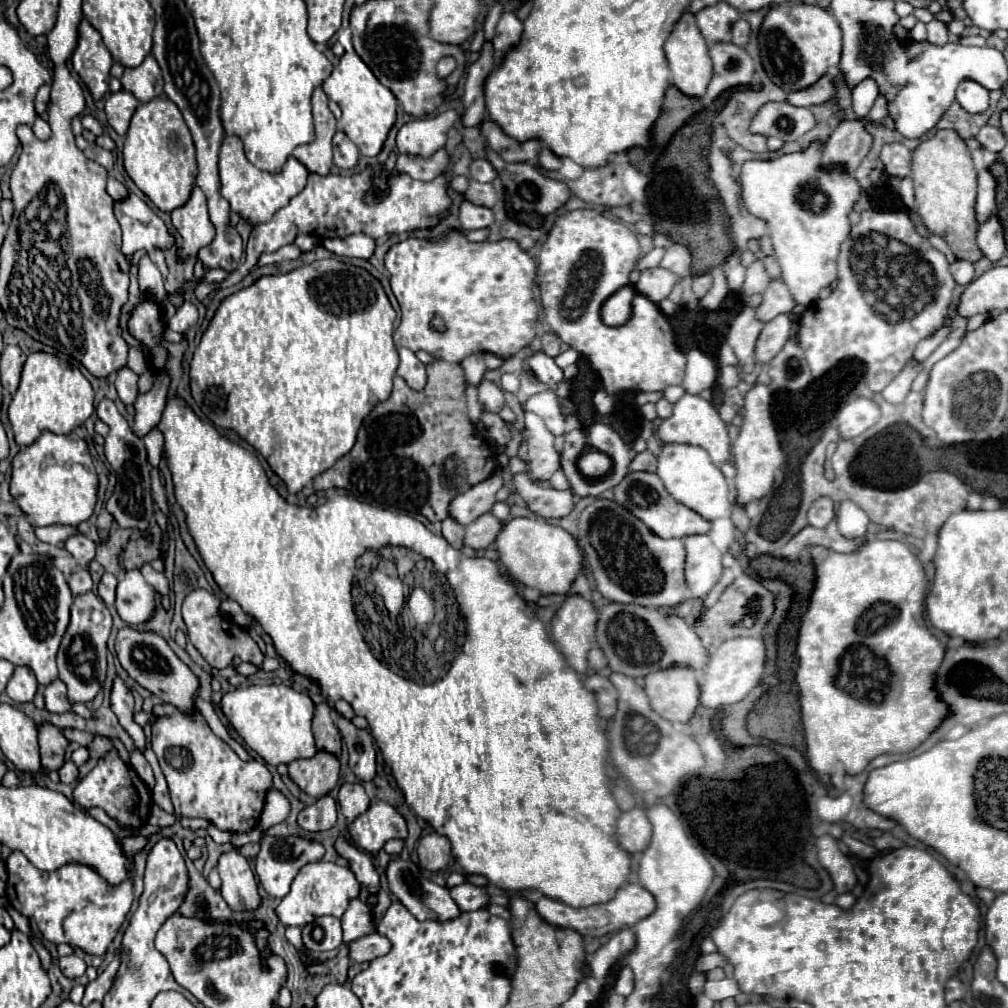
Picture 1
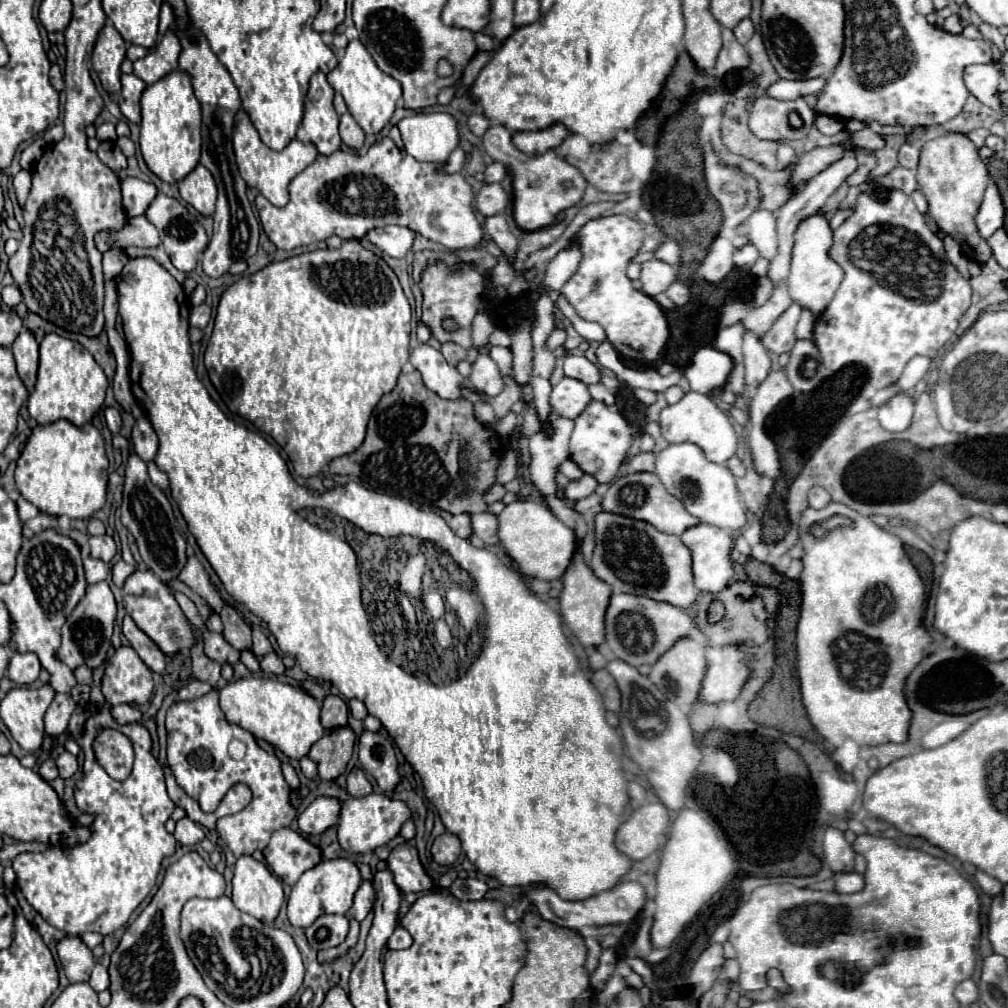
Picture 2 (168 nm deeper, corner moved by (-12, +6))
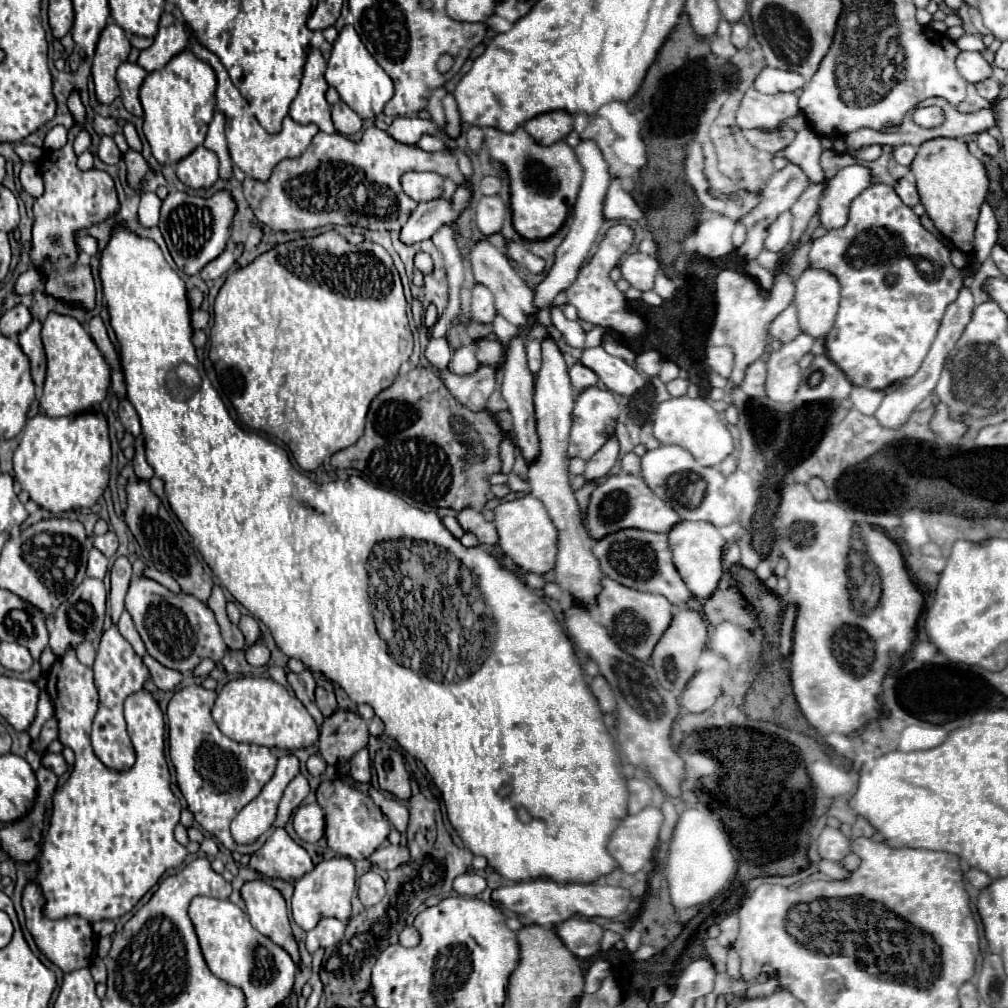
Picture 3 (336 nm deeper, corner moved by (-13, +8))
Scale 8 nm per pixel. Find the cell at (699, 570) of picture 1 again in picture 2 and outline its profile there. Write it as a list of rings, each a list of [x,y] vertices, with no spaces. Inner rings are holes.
[[[697,524],[685,530],[679,540],[691,552],[695,588],[701,592],[723,590],[733,576],[733,566],[729,558],[733,538],[717,526]]]

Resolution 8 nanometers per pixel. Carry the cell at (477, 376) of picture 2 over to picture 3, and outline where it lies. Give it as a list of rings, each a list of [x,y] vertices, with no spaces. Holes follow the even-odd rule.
[[[472,342],[472,344],[464,346],[464,348],[458,348],[454,352],[452,360],[450,360],[450,370],[454,374],[460,374],[460,376],[476,372],[478,366],[480,366],[480,362],[476,360],[476,348],[478,348],[478,342]]]

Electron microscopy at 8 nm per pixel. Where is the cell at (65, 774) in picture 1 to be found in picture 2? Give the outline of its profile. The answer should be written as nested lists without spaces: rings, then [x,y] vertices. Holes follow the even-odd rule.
[[[61,752],[57,756],[57,768],[59,768],[59,776],[65,780],[65,778],[71,778],[75,772],[77,772],[77,758],[69,752]]]

